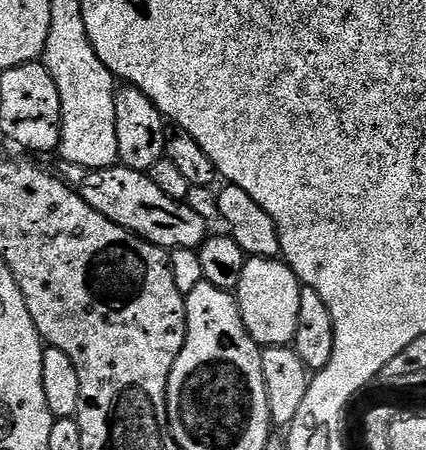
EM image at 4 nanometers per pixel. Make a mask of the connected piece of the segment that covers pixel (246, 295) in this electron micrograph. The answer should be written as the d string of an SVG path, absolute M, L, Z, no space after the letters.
M251 257L241 269L237 288L239 312L245 329L260 348L285 347L294 344L298 331L298 310L301 306L302 286L295 270L275 257Z

